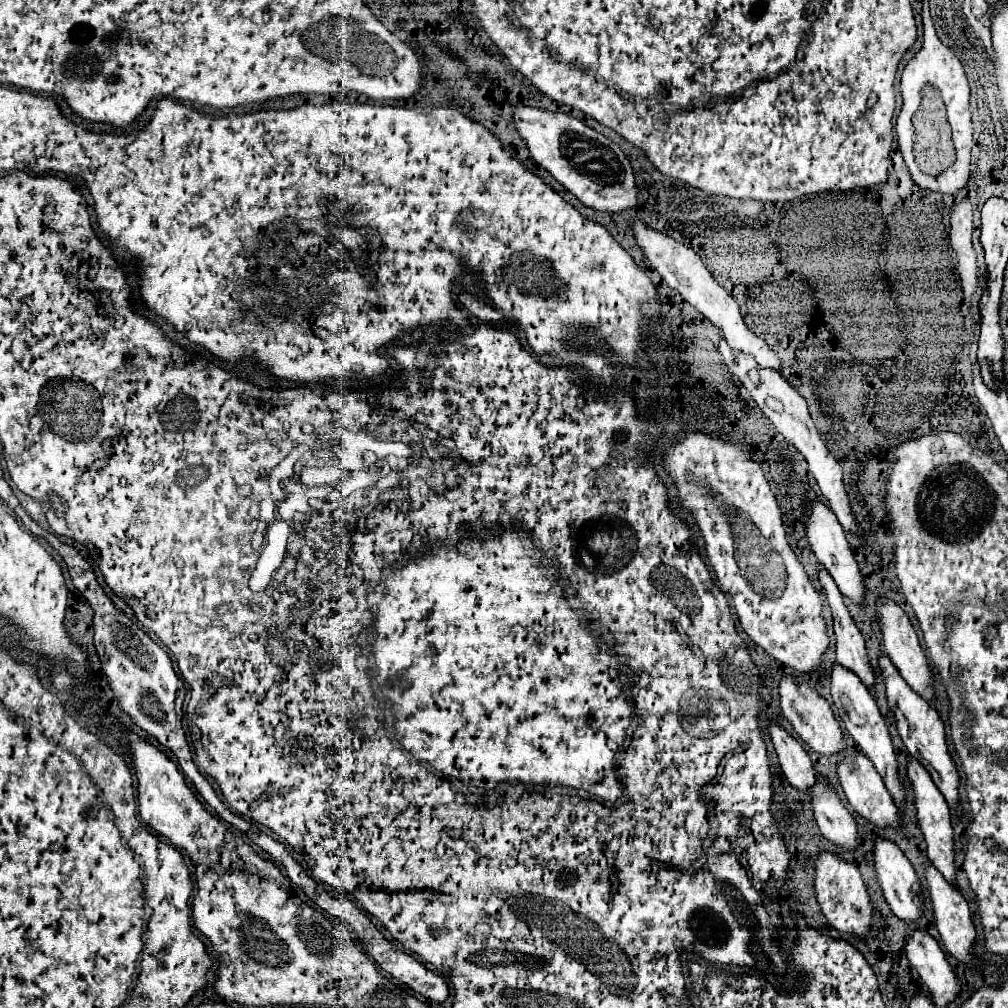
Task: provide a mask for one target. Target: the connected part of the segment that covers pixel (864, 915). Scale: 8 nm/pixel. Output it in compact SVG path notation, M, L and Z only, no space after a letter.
M820 849L816 853L816 865L814 865L814 893L820 903L822 913L826 915L828 923L834 929L848 931L858 937L866 937L866 933L870 929L872 905L870 905L870 897L866 893L866 885L862 881L862 875L854 863L840 859L832 851Z

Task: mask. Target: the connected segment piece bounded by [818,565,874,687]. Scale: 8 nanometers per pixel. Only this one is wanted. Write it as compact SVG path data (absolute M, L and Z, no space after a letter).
M818 565L818 581L822 585L822 591L826 595L826 601L832 609L832 617L834 617L836 661L840 665L848 667L850 671L854 671L866 687L872 687L874 685L874 671L872 671L868 657L866 657L862 633L856 627L852 615L848 613L848 609L844 605L844 597L840 595L840 589L836 587L836 583L828 575L828 571L824 571L824 567L820 567L820 565Z

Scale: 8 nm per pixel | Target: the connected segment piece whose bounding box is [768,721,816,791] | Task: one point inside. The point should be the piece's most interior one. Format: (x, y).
(795, 763)

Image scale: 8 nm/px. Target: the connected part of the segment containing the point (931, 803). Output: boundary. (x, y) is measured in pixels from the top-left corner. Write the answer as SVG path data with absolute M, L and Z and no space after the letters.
M912 755L906 757L908 767L908 781L914 791L914 805L916 805L916 817L920 831L924 833L924 841L928 845L928 859L930 863L950 881L954 883L954 841L952 841L952 825L950 825L950 809L940 793L940 789L932 783L932 777L928 771L918 763L918 759L912 759Z

